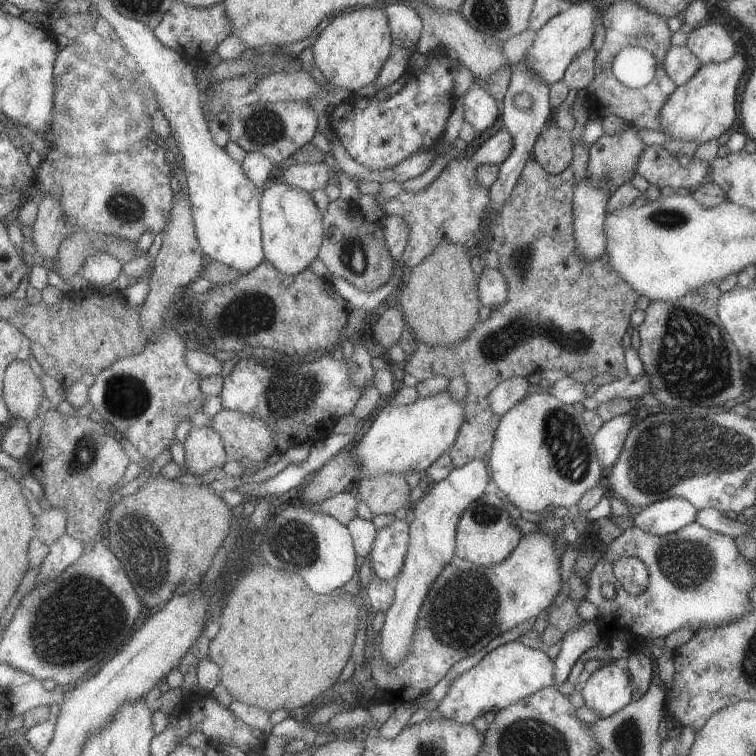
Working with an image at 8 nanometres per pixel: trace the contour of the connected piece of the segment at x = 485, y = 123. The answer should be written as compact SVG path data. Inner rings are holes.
M471 84L466 90L462 107L464 120L467 121L477 134L489 128L493 122L498 121L501 106L486 91L477 84Z

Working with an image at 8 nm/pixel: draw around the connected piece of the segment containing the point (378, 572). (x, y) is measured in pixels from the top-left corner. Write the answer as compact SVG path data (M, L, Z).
M395 519L392 524L387 524L376 529L376 537L373 541L370 554L367 556L370 560L372 574L377 578L393 584L396 576L403 568L403 561L408 547L408 522Z

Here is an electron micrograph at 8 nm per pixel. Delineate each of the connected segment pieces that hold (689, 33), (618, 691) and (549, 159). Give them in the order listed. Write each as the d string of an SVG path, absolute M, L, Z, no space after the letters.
M703 23L686 30L686 47L701 64L718 63L735 54L735 44L729 33L717 23Z
M608 663L591 673L581 685L584 705L601 718L611 716L631 702L633 684L622 663Z
M555 125L539 133L535 139L532 156L549 173L560 173L571 162L571 138L569 131Z

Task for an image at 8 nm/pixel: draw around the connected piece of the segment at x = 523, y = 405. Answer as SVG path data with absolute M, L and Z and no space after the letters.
M541 386L532 388L525 398L518 400L498 420L491 448L484 458L490 480L505 495L508 503L520 511L545 512L552 506L566 509L595 485L602 484L599 459L594 451L592 435L586 429L582 414L545 392Z

